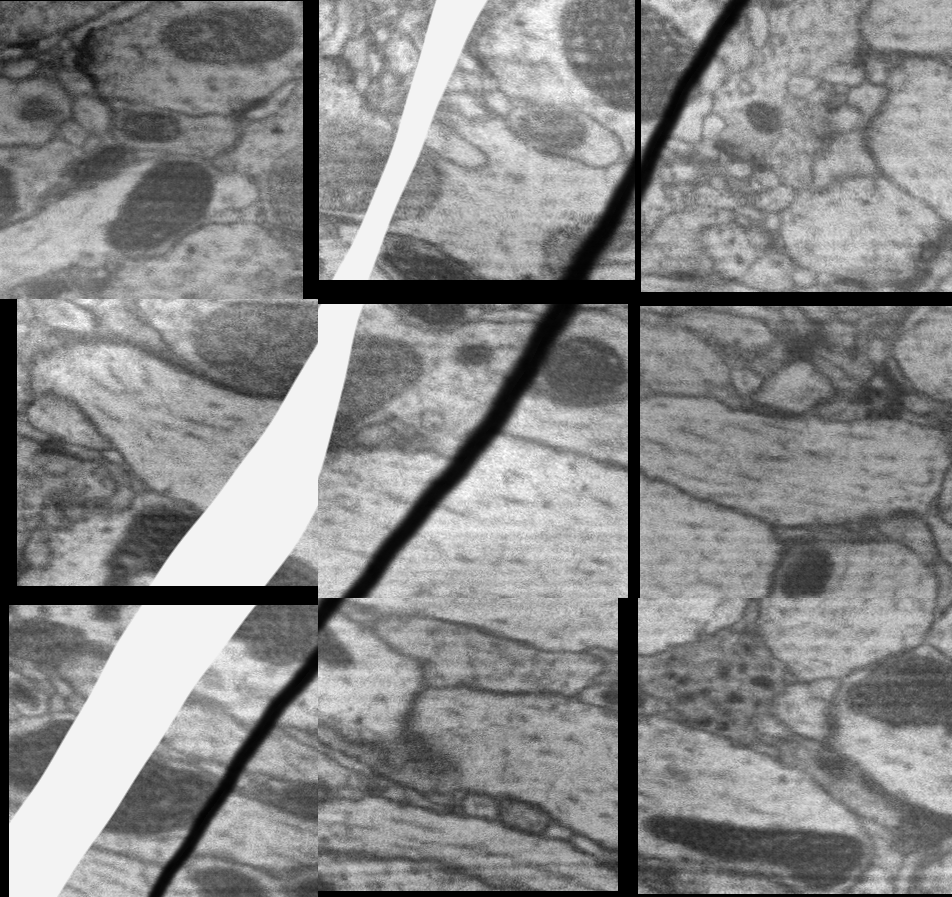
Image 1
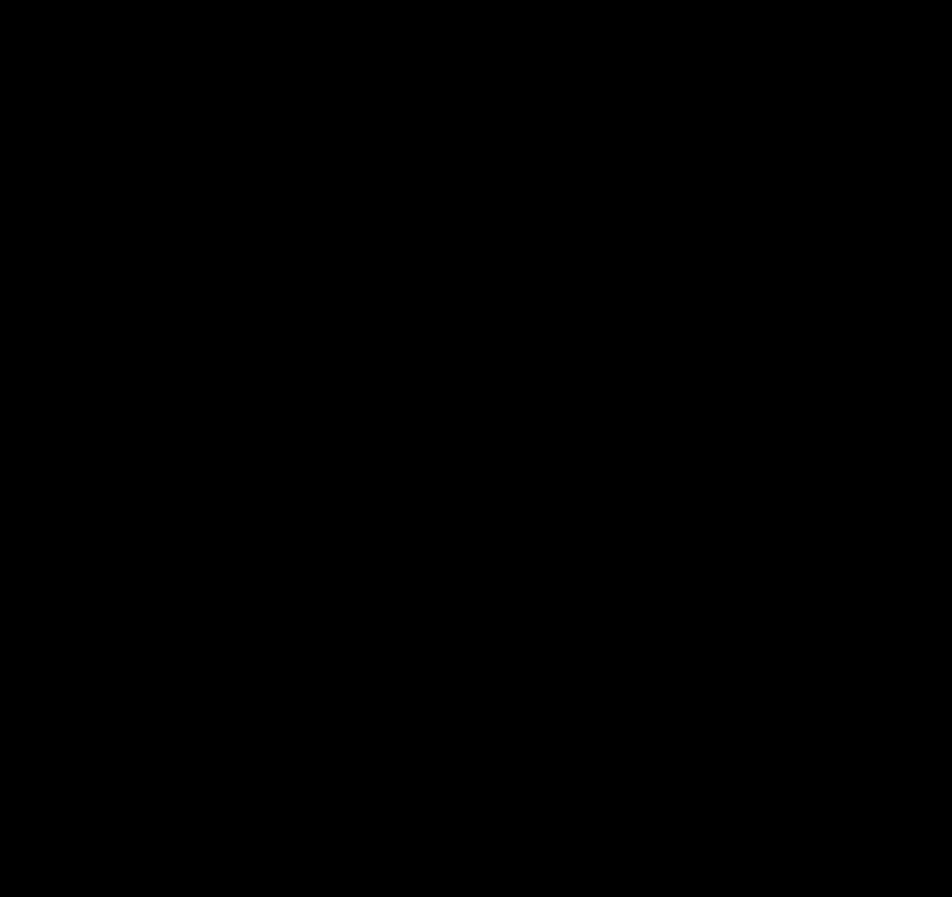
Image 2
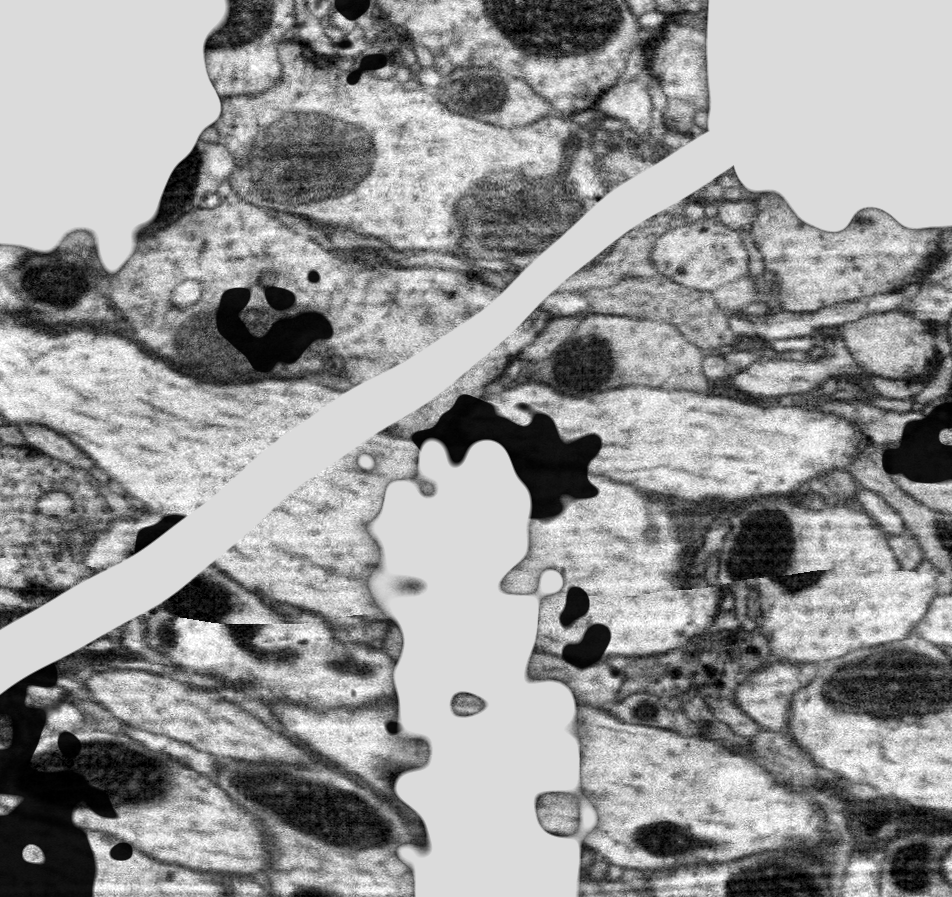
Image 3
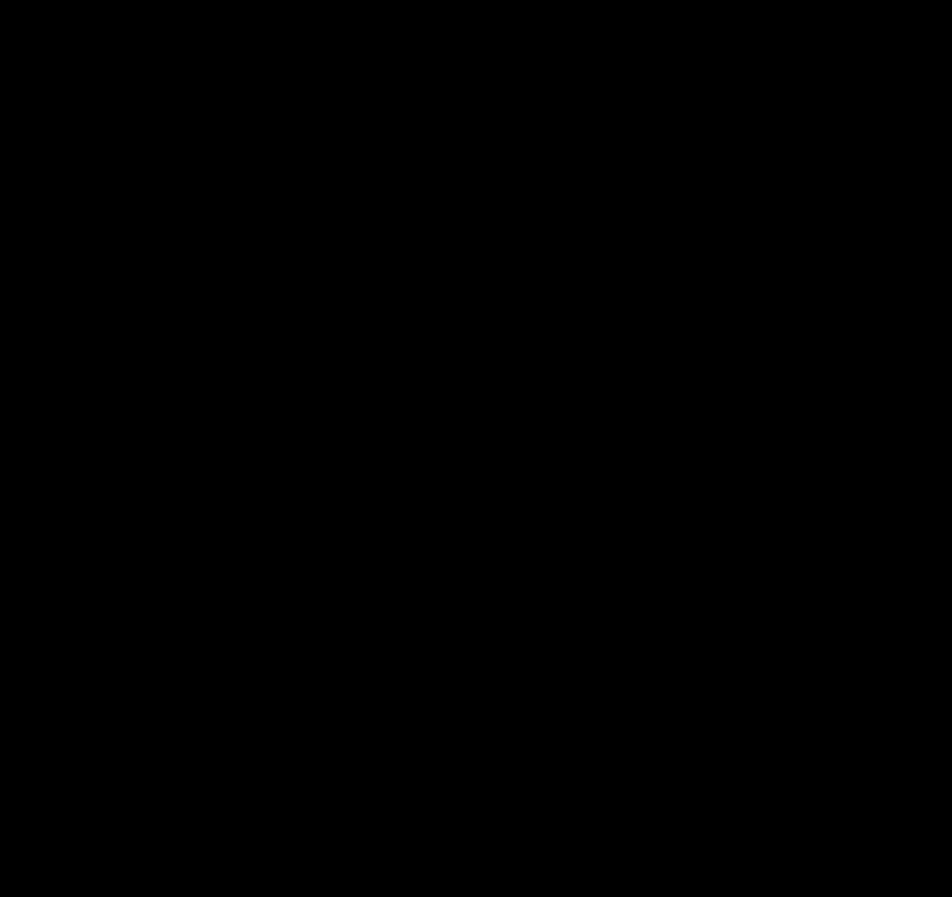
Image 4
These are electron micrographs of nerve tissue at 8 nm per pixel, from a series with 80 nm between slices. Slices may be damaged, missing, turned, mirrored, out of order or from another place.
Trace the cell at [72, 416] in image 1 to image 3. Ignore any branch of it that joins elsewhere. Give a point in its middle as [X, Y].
[53, 445]

